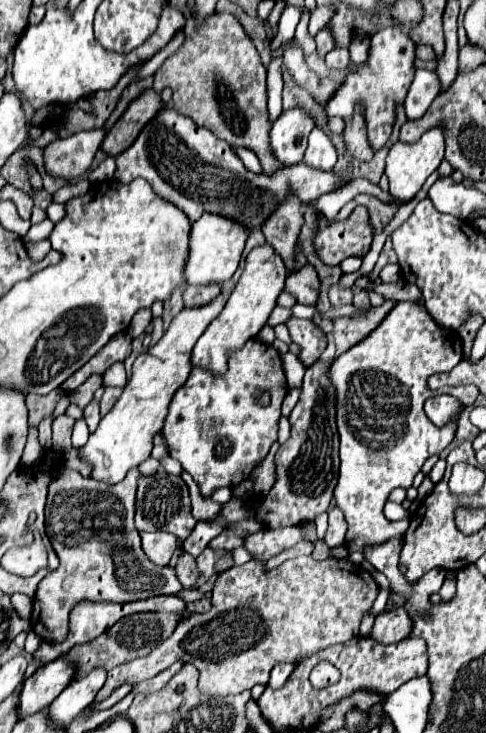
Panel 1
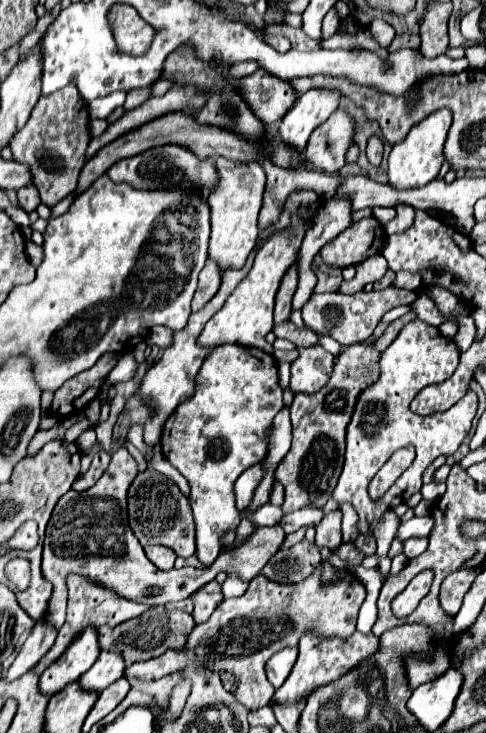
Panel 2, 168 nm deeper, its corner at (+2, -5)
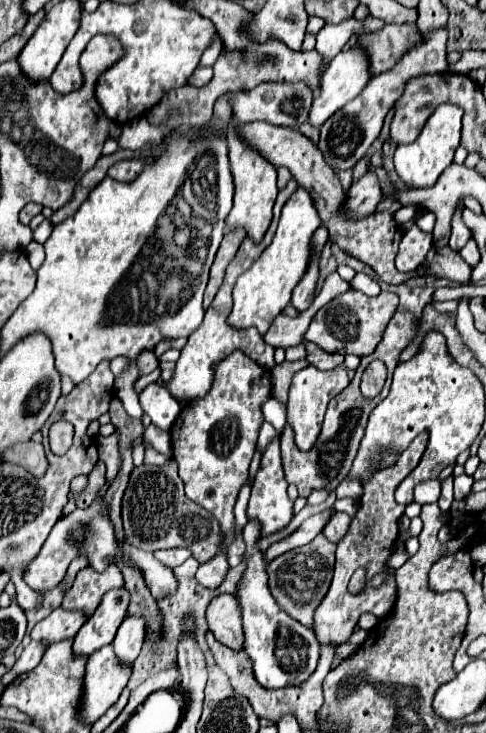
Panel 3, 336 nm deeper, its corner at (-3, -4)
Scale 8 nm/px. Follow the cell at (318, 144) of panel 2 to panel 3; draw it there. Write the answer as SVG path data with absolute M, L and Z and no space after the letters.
M437 29L437 31L423 35L421 45L411 47L399 59L399 63L393 69L375 75L353 101L349 101L341 111L337 111L337 115L333 115L333 119L329 119L329 123L321 125L319 151L323 153L325 161L333 169L337 169L337 171L339 169L351 169L367 153L367 149L377 139L377 135L383 127L385 115L393 109L397 99L403 95L403 89L405 89L409 79L419 77L419 75L427 75L427 73L433 75L433 73L445 73L447 71L445 43L447 43L447 29Z

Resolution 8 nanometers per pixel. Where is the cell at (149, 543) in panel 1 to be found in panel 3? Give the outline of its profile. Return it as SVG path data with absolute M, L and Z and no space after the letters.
M163 549L163 551L155 551L155 557L169 569L179 567L181 563L185 563L191 557L189 549Z

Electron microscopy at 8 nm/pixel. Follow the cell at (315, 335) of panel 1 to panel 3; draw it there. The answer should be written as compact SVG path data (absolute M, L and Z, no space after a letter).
M309 365L293 375L289 387L289 403L287 403L287 425L293 429L295 443L297 447L301 447L301 451L309 451L315 445L321 433L321 425L329 401L337 397L341 391L345 391L347 385L349 385L349 377L345 367L339 367L339 371L317 371L317 367Z

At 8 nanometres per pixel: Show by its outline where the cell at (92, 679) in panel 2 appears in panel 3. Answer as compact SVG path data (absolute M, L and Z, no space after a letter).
M133 615L123 621L123 625L117 631L117 637L113 639L113 647L119 659L133 663L139 657L139 651L145 639L145 625L147 621L143 615Z

